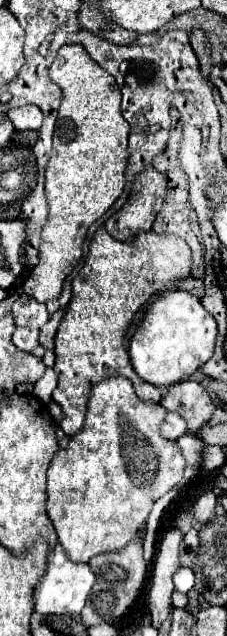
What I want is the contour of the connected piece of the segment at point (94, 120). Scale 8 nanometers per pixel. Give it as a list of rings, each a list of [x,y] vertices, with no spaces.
[[[64,45],[58,49],[58,55],[50,67],[50,79],[62,89],[62,103],[54,129],[54,149],[46,167],[48,219],[40,233],[40,261],[22,285],[24,293],[32,295],[34,299],[40,299],[40,303],[52,301],[60,295],[64,279],[70,275],[70,271],[82,257],[82,245],[88,227],[98,221],[124,191],[126,145],[130,133],[130,125],[120,115],[120,87],[108,71],[104,71],[96,61],[90,59],[82,45]]]

